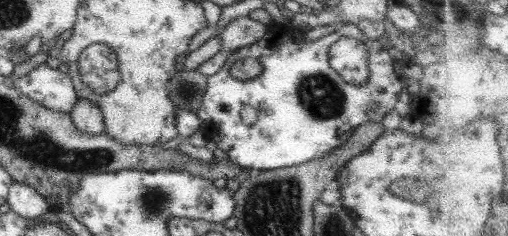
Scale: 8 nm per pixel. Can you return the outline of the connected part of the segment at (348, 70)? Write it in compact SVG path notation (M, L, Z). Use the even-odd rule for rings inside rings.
M351 37L333 42L328 51L328 63L341 80L349 84L364 84L370 76L365 46Z

